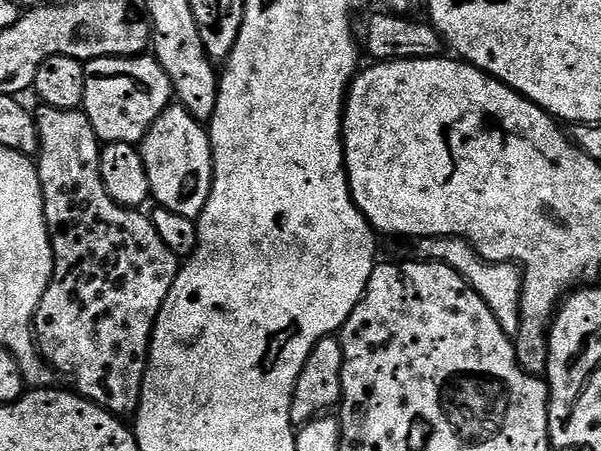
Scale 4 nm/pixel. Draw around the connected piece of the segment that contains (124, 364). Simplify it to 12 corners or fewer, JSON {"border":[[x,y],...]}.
{"border":[[84,109],[35,110],[42,358],[141,402],[179,259],[107,192]]}

